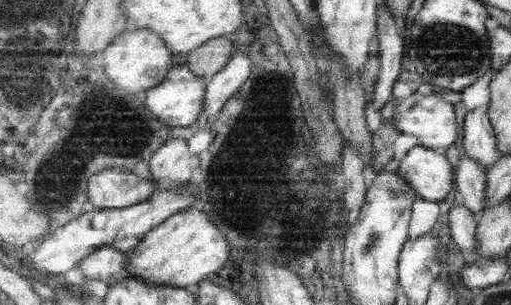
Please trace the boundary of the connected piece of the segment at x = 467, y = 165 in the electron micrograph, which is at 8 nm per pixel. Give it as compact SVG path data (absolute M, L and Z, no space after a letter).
M467 154L454 158L455 204L471 210L479 219L485 207L486 169Z

